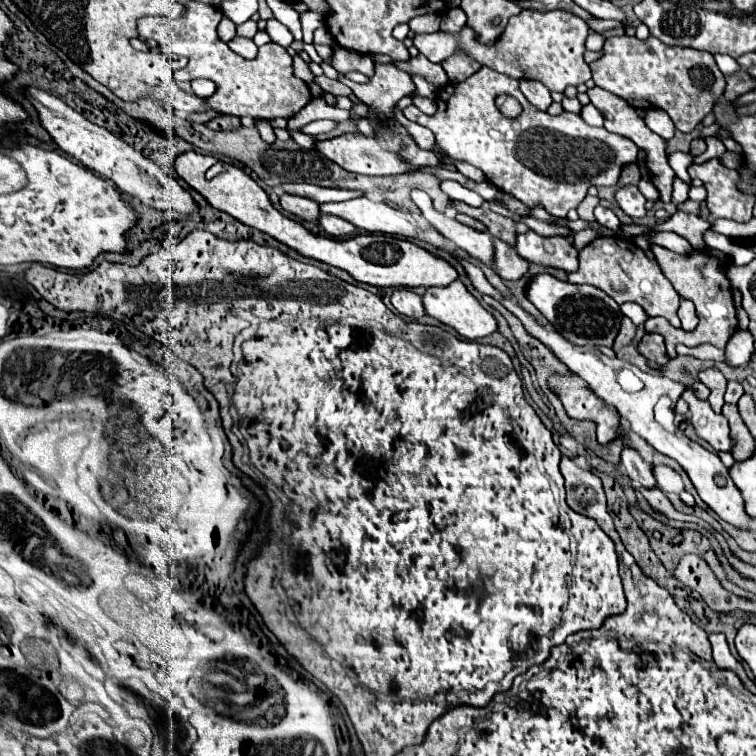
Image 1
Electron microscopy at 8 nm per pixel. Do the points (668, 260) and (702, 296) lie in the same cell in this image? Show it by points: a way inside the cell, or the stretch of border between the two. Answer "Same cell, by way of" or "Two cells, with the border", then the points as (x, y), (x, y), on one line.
Same cell, by way of (685, 276)

